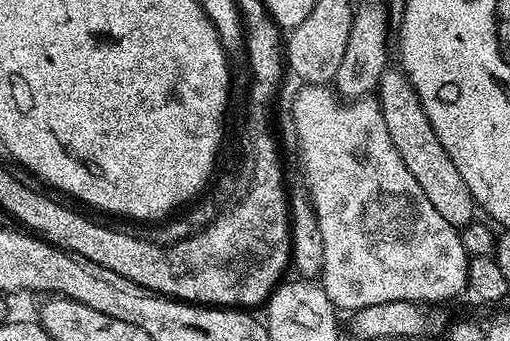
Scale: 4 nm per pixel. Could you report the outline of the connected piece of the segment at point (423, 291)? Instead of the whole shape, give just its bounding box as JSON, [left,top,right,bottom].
[292,84,469,312]

